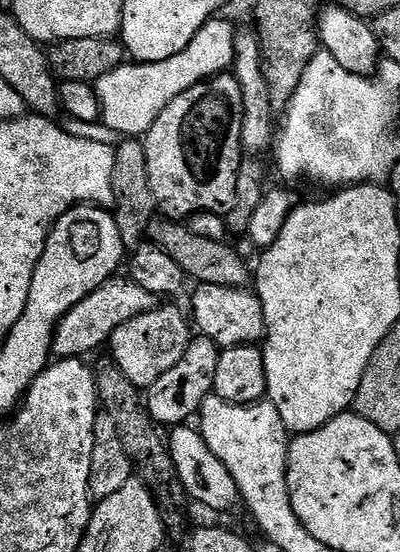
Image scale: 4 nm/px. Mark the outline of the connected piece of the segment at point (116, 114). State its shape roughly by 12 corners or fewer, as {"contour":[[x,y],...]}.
{"contour":[[207,21],[168,60],[94,84],[101,121],[145,135],[188,88],[231,69],[238,32]]}

